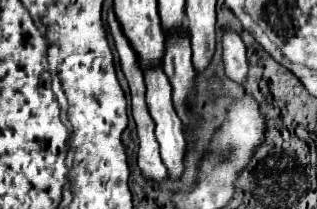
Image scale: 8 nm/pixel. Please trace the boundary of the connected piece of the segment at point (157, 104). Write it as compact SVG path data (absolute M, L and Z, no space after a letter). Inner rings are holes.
M160 66L144 68L146 80L146 102L150 116L156 122L156 140L160 144L162 162L168 168L172 178L178 178L184 170L182 156L184 156L184 136L182 136L182 120L176 114L172 104L172 86L168 76Z

